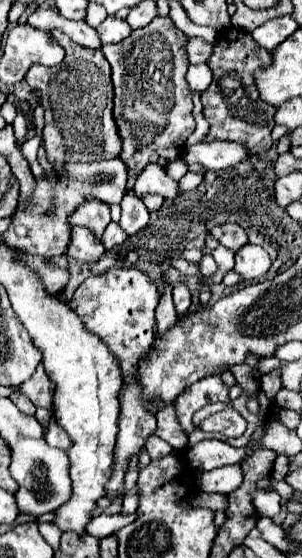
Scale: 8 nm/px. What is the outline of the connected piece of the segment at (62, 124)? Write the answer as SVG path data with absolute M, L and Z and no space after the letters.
M52 32L52 38L66 50L66 58L58 68L32 66L24 78L28 86L38 92L38 102L44 108L46 126L42 138L50 164L60 170L64 162L116 158L120 154L120 136L116 134L116 122L112 118L112 80L108 60L102 50L82 48L62 32Z

